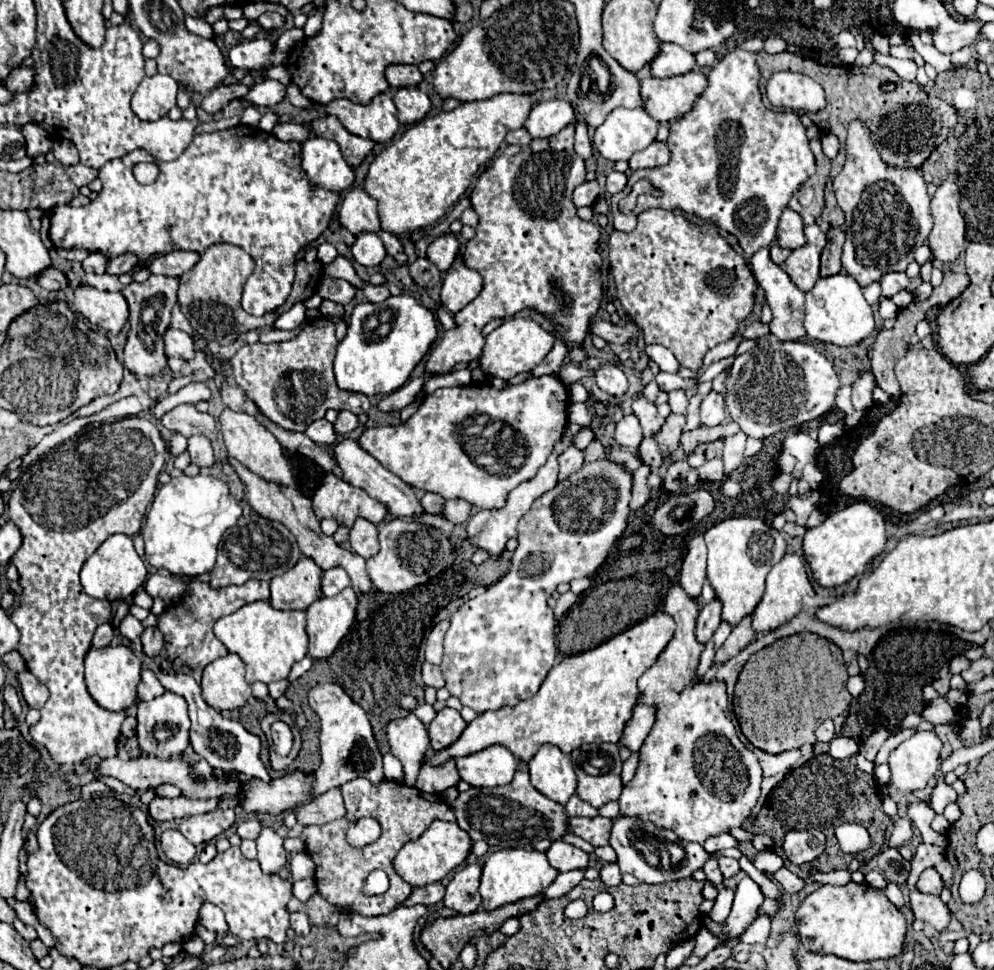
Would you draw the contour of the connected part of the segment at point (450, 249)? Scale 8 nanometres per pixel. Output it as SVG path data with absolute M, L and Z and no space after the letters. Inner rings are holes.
M443 234L437 240L431 242L431 246L427 248L427 258L437 264L439 270L447 270L455 258L459 256L459 240L455 238L455 234Z

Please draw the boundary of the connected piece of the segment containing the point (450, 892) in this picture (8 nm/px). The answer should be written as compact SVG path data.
M471 862L459 868L445 886L445 898L443 898L445 908L455 910L459 914L475 912L481 906L481 894L479 894L481 872L483 866L479 862Z

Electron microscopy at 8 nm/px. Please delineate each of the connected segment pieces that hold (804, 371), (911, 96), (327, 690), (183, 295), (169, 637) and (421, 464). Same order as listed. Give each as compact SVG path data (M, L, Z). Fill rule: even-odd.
M761 340L753 350L737 356L725 384L729 416L753 438L767 438L819 418L835 406L835 392L841 386L833 362L811 344L779 340Z
M759 52L757 64L761 76L773 76L779 70L791 70L791 72L807 74L809 78L819 82L825 90L827 106L815 114L809 112L815 126L821 130L825 128L827 132L835 134L839 142L843 142L849 122L859 120L875 134L875 142L883 144L885 160L899 166L919 168L925 162L925 158L949 136L949 132L961 118L961 112L955 106L947 104L941 98L929 96L919 84L901 80L891 68L885 66L871 64L867 68L855 68L843 64L843 66L829 68L829 66L821 66L817 60L809 56L795 56L791 52L781 52L781 54ZM887 80L895 84L893 92L883 92L883 84Z
M317 684L309 690L309 706L319 714L321 718L321 756L323 762L319 770L313 774L313 798L319 794L329 792L331 788L339 788L347 780L353 778L367 778L373 780L373 784L381 784L385 780L383 776L383 764L381 754L377 750L371 724L359 704L355 704L341 686L337 684Z
M213 244L205 252L201 252L199 262L179 278L177 300L179 300L181 312L187 316L189 324L205 340L227 344L253 328L263 328L271 324L273 318L277 316L277 314L271 314L271 316L255 318L241 308L241 290L249 274L253 272L253 268L255 268L255 262L243 248L233 244Z
M247 580L243 586L227 586L221 590L209 588L205 582L191 582L189 592L183 596L183 600L177 606L167 608L159 616L159 630L165 636L165 648L169 658L173 658L173 664L179 666L189 666L203 670L207 664L213 660L221 658L227 654L227 648L215 638L213 634L213 624L227 614L233 614L241 606L257 600L269 600L269 582L261 580Z
M559 376L527 378L523 384L493 388L483 382L475 382L459 388L439 388L423 400L419 410L397 426L367 428L359 436L361 448L377 458L385 468L405 480L409 486L435 492L449 498L463 498L479 508L501 508L507 494L521 482L533 478L545 464L557 440L561 440L567 424L569 392Z

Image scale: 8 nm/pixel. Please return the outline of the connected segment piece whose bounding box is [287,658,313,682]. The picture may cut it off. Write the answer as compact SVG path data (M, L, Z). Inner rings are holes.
M303 658L301 662L297 662L297 664L291 668L287 680L289 680L289 682L297 682L297 680L299 680L311 666L313 666L313 660L311 660L311 658Z

